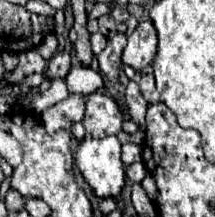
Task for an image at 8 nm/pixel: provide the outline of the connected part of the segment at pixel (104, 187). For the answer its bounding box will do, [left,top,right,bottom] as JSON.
[75,135,125,197]

